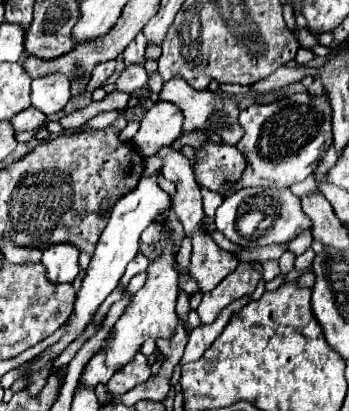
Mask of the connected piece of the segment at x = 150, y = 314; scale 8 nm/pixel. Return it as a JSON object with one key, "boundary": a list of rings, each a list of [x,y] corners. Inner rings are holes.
{"boundary":[[[152,224],[152,226],[148,226],[148,230],[144,230],[142,242],[144,244],[162,244],[164,250],[162,250],[160,258],[148,266],[146,284],[134,294],[126,312],[120,316],[120,320],[112,328],[112,340],[102,350],[98,350],[90,358],[90,362],[84,366],[84,370],[80,374],[80,380],[78,380],[78,386],[96,388],[98,384],[106,384],[118,370],[124,368],[126,362],[130,362],[136,356],[136,352],[142,348],[144,340],[148,340],[148,338],[152,338],[152,340],[172,338],[172,334],[176,332],[176,326],[178,326],[178,318],[176,318],[178,272],[172,266],[172,262],[174,262],[172,240],[164,234],[164,226]]]}

